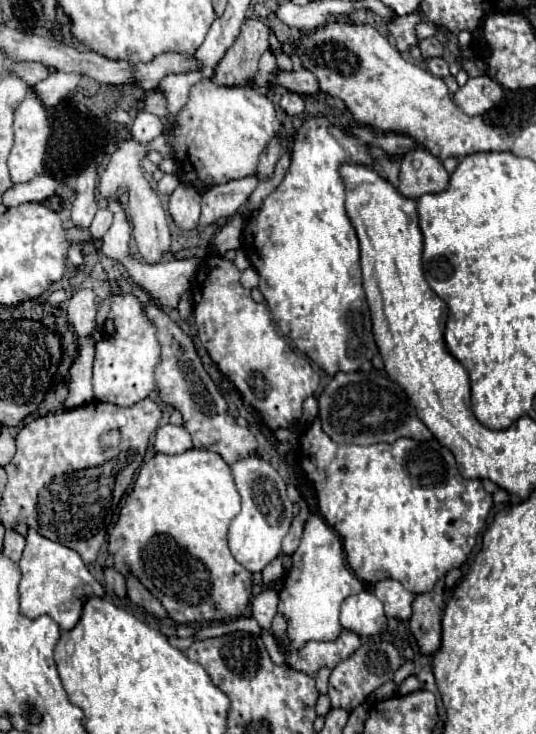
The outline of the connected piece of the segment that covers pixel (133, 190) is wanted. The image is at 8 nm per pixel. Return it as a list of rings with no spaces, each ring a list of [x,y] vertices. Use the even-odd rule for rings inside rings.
[[[117,138],[117,148],[111,154],[111,160],[109,160],[109,164],[107,164],[107,168],[105,168],[105,172],[101,174],[101,180],[99,180],[99,194],[101,194],[101,198],[109,200],[117,194],[119,188],[127,188],[133,238],[137,242],[137,248],[139,248],[143,260],[149,262],[149,264],[155,264],[169,250],[171,236],[169,236],[167,216],[165,216],[165,210],[161,206],[161,200],[151,190],[151,186],[149,186],[149,182],[143,174],[143,168],[141,168],[141,160],[143,160],[145,152],[147,152],[147,146],[141,146],[137,142],[127,142],[125,138]]]

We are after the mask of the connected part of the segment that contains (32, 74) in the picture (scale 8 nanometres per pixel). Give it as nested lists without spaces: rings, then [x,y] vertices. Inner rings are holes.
[[[13,62],[5,74],[19,74],[19,78],[23,78],[29,86],[35,86],[45,80],[51,70],[39,62]]]

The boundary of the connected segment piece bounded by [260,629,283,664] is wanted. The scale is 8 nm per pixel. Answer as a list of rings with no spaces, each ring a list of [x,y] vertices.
[[[262,629],[260,637],[264,642],[268,653],[271,654],[271,658],[273,658],[277,664],[283,664],[283,656],[281,656],[279,650],[277,650],[277,643],[273,635],[269,631]]]

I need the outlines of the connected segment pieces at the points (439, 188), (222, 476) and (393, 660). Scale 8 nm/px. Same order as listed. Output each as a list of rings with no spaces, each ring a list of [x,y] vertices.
[[[417,148],[401,160],[399,180],[399,192],[407,198],[417,200],[423,194],[437,194],[447,190],[449,172],[429,150]]]
[[[191,448],[183,454],[155,454],[143,464],[133,492],[125,498],[119,520],[109,536],[109,552],[115,556],[119,572],[131,570],[141,584],[163,604],[169,618],[179,624],[229,620],[243,614],[251,600],[251,572],[247,572],[229,552],[227,528],[239,514],[241,498],[235,490],[229,464],[215,452]]]
[[[367,640],[359,646],[359,650],[345,658],[343,662],[339,662],[329,678],[329,698],[331,698],[331,706],[339,706],[345,710],[353,710],[355,706],[359,706],[375,688],[379,688],[381,684],[393,680],[395,670],[401,666],[401,656],[399,650],[391,644],[391,642],[373,642]]]

